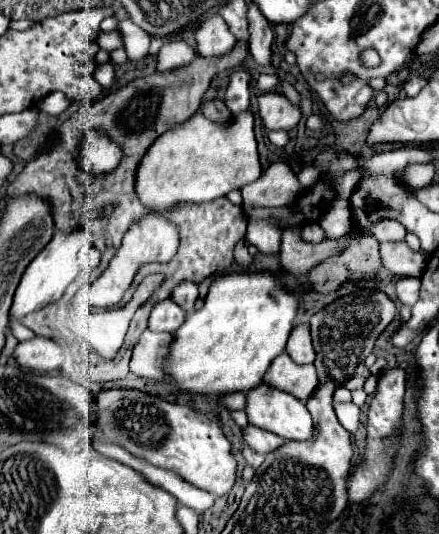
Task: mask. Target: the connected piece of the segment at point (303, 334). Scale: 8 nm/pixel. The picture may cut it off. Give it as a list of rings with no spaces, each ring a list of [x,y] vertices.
[[[299,325],[291,331],[289,335],[289,341],[287,341],[287,347],[285,347],[287,355],[303,365],[303,363],[313,363],[315,361],[315,351],[313,351],[313,345],[311,345],[311,335],[309,335],[309,325]]]

